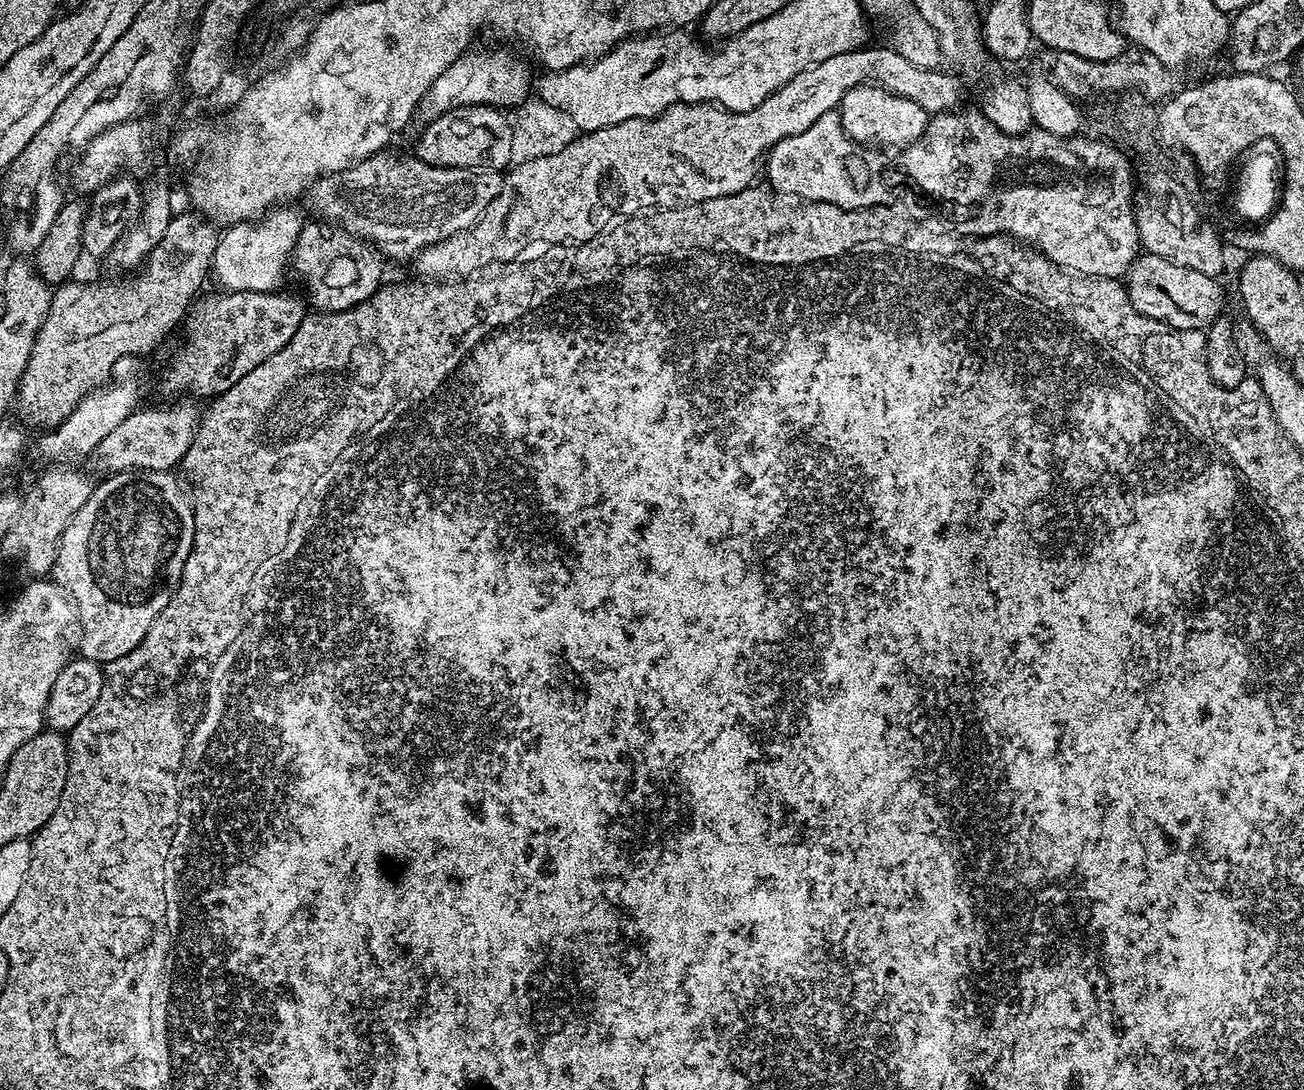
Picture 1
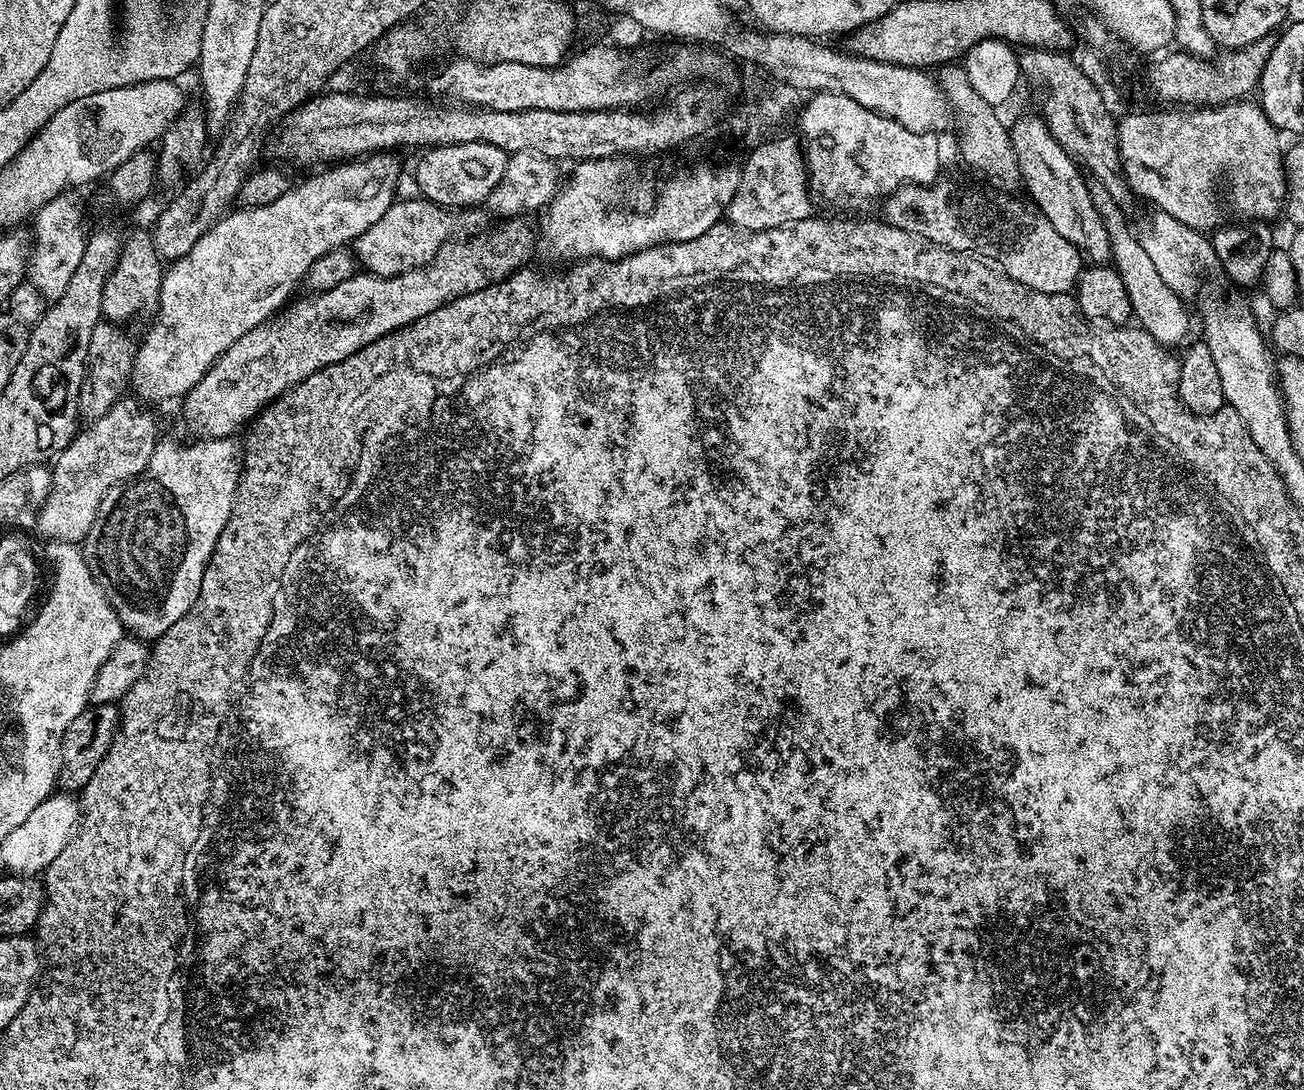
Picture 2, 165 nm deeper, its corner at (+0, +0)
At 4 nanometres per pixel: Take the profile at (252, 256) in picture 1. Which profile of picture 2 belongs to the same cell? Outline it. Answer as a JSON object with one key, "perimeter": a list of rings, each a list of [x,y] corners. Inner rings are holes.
{"perimeter":[[[372,154],[367,158],[357,158],[351,162],[340,162],[335,166],[319,171],[322,173],[318,176],[310,177],[309,180],[302,181],[301,184],[299,181],[289,192],[282,194],[282,198],[274,198],[274,202],[270,202],[270,206],[258,206],[257,208],[237,207],[235,210],[221,215],[217,224],[198,238],[193,249],[188,254],[179,260],[171,261],[169,268],[172,269],[169,272],[167,269],[163,273],[160,282],[160,308],[156,311],[156,315],[151,321],[150,327],[152,329],[145,334],[144,341],[139,341],[136,349],[136,358],[132,362],[130,384],[132,388],[136,387],[137,394],[144,400],[172,400],[175,396],[177,398],[187,396],[191,388],[208,373],[210,366],[216,359],[227,348],[234,346],[234,342],[238,342],[238,338],[242,338],[242,334],[254,330],[266,320],[273,319],[274,314],[279,313],[293,299],[292,291],[296,287],[298,289],[301,287],[304,276],[308,273],[315,260],[322,258],[330,250],[351,245],[362,233],[370,230],[370,226],[374,226],[374,222],[378,222],[382,218],[382,214],[386,214],[386,210],[390,210],[390,206],[397,199],[396,179],[400,176],[400,164],[392,156],[395,155]]]}

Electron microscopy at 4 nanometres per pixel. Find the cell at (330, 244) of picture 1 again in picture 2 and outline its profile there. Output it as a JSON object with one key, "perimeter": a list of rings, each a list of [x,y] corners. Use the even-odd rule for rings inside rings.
{"perimeter":[[[415,199],[393,202],[390,210],[354,241],[354,255],[361,269],[373,276],[397,276],[415,268],[427,268],[439,256],[441,248],[453,239],[456,220],[452,216],[455,215],[434,202]]]}

